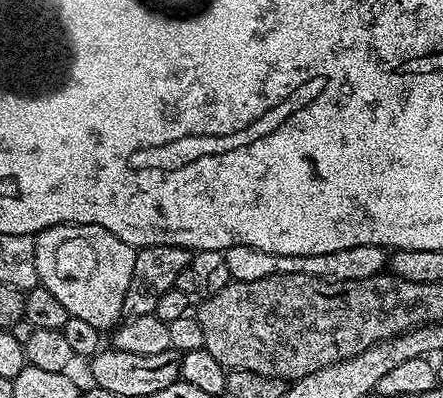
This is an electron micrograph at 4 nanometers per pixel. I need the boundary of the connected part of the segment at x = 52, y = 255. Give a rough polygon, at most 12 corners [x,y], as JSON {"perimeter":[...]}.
{"perimeter":[[92,224],[35,236],[68,316],[120,323],[136,249]]}

